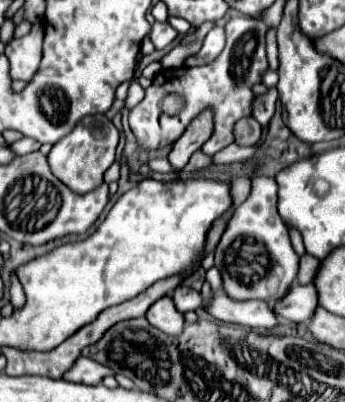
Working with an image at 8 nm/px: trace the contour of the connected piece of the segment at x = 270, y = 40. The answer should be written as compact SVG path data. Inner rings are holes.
M269 28L267 32L267 58L269 58L269 70L277 70L277 28Z

